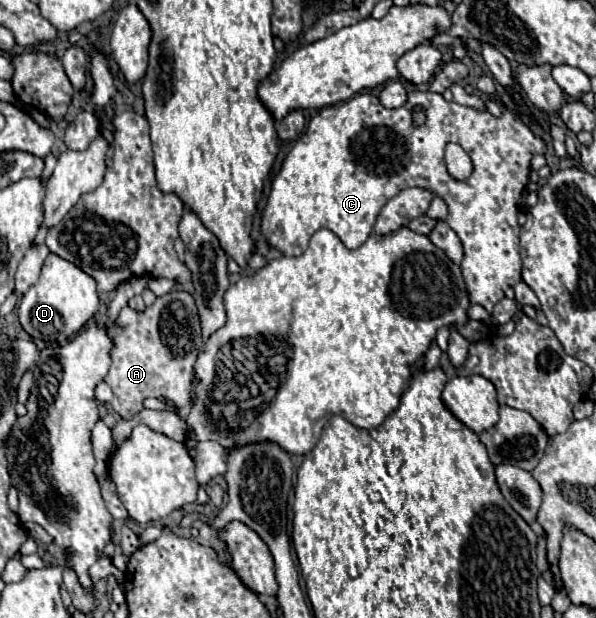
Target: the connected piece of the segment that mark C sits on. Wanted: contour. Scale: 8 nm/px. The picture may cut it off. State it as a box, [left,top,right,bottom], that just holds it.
[261,92,545,312]

